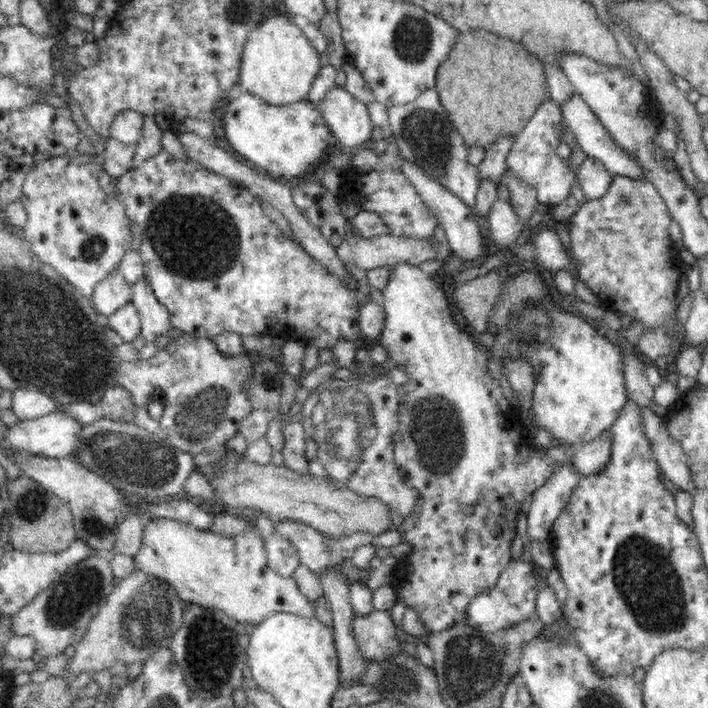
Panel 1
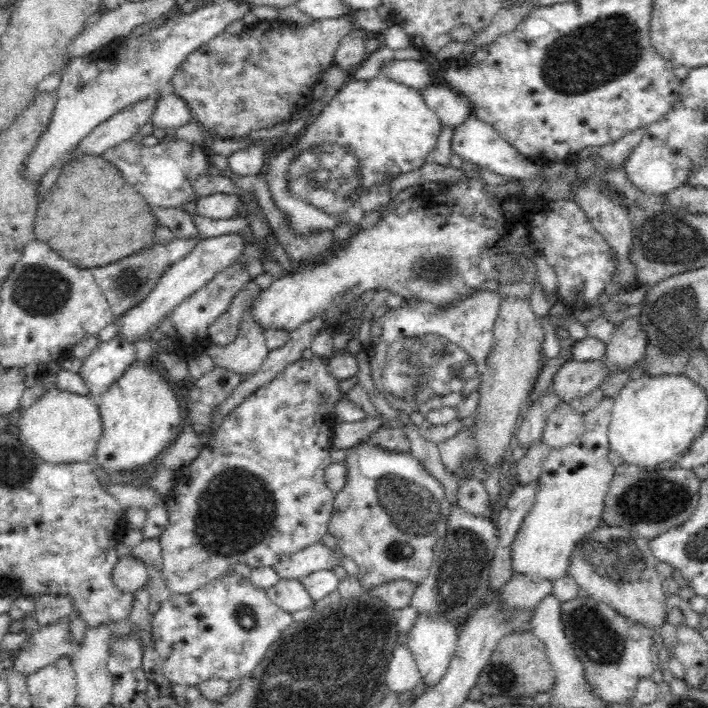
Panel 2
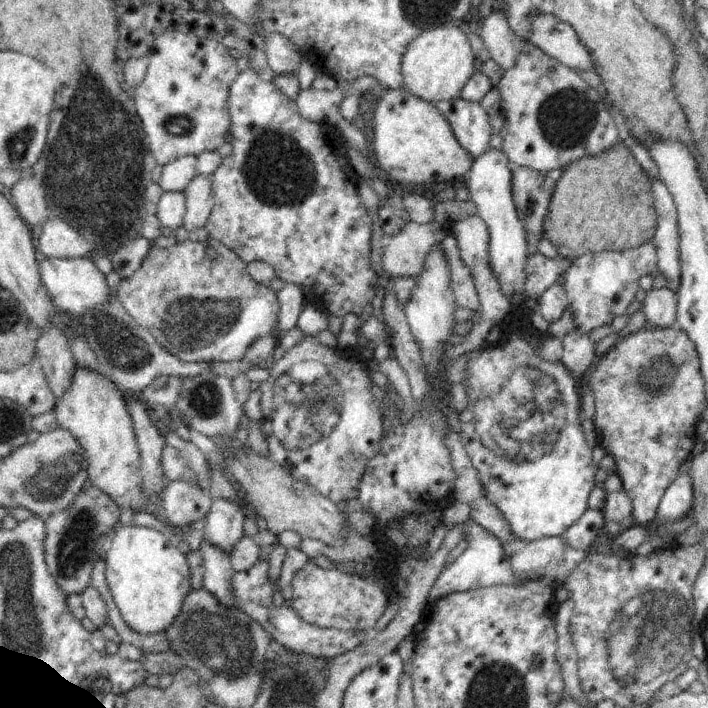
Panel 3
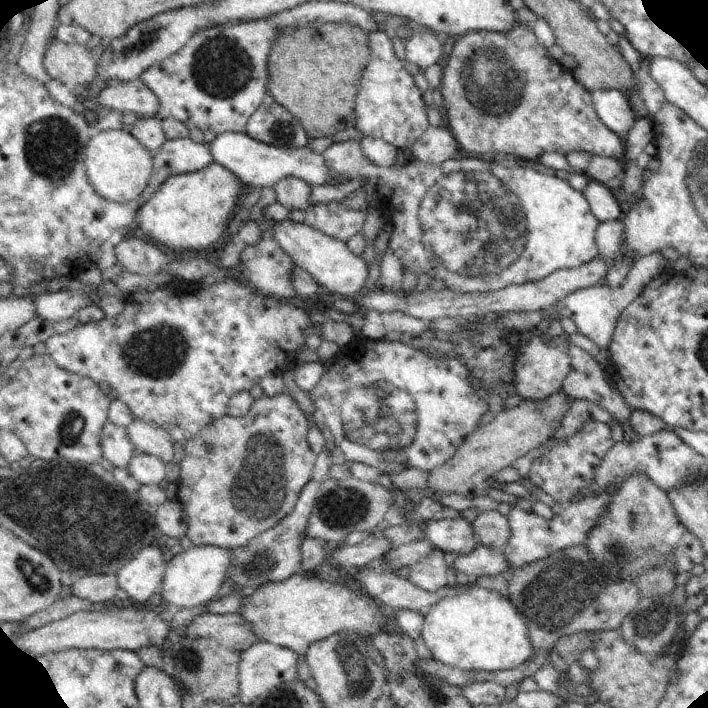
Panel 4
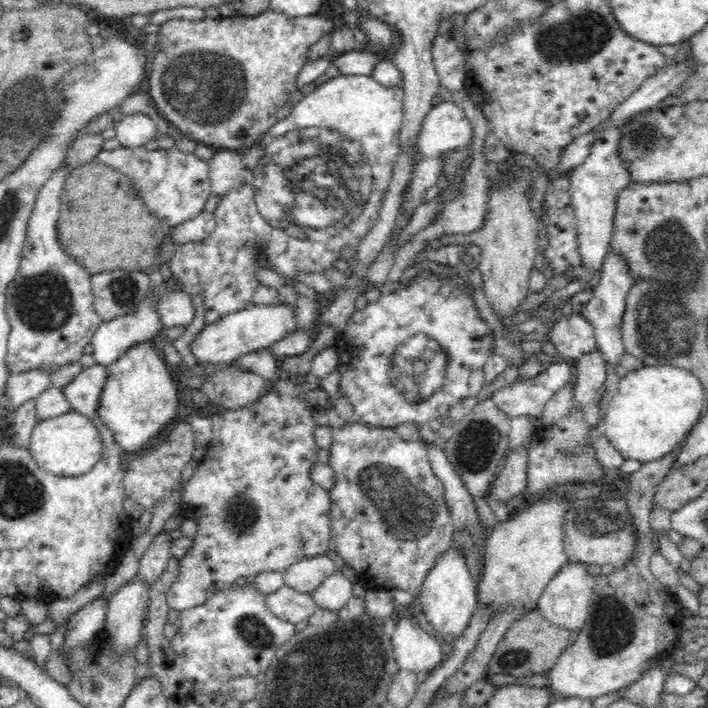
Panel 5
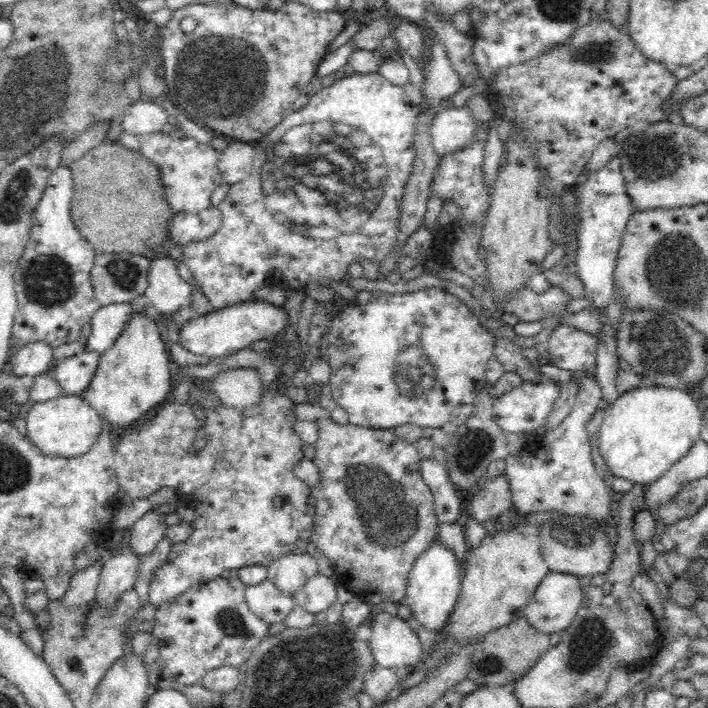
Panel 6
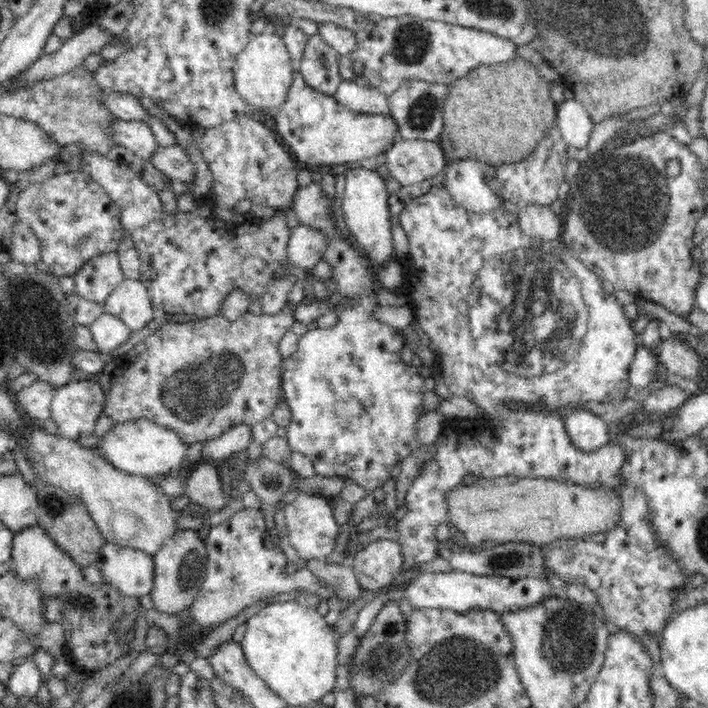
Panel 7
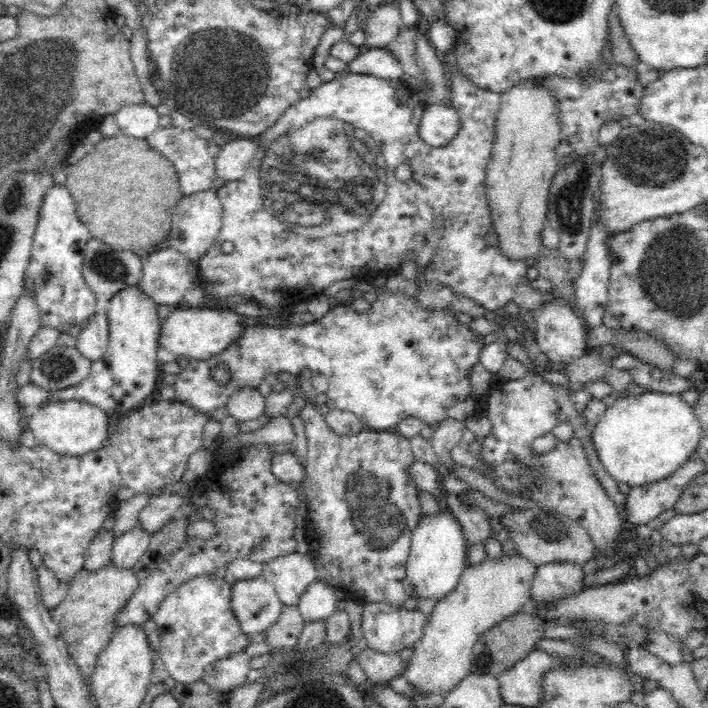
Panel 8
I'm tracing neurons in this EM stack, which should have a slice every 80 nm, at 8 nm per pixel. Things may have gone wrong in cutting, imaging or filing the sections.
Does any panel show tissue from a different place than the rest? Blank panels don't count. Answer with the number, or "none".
none

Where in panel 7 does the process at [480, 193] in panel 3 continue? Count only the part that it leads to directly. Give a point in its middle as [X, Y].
[353, 97]

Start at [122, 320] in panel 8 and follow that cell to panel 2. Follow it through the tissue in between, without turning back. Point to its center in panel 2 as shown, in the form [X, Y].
[140, 417]

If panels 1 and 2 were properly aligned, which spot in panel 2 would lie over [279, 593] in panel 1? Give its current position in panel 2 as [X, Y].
[593, 430]

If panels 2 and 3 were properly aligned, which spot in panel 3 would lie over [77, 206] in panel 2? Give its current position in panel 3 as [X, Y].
[620, 188]

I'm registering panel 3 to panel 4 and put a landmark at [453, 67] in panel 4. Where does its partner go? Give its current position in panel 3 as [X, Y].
[657, 335]

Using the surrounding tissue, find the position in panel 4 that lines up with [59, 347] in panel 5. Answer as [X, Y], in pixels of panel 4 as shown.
[195, 105]

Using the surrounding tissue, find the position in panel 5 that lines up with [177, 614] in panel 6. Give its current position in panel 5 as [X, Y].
[194, 625]

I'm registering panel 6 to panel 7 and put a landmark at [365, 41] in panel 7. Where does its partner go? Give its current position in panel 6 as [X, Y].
[42, 323]

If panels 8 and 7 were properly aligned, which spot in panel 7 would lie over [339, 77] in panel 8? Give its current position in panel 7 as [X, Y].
[630, 322]

